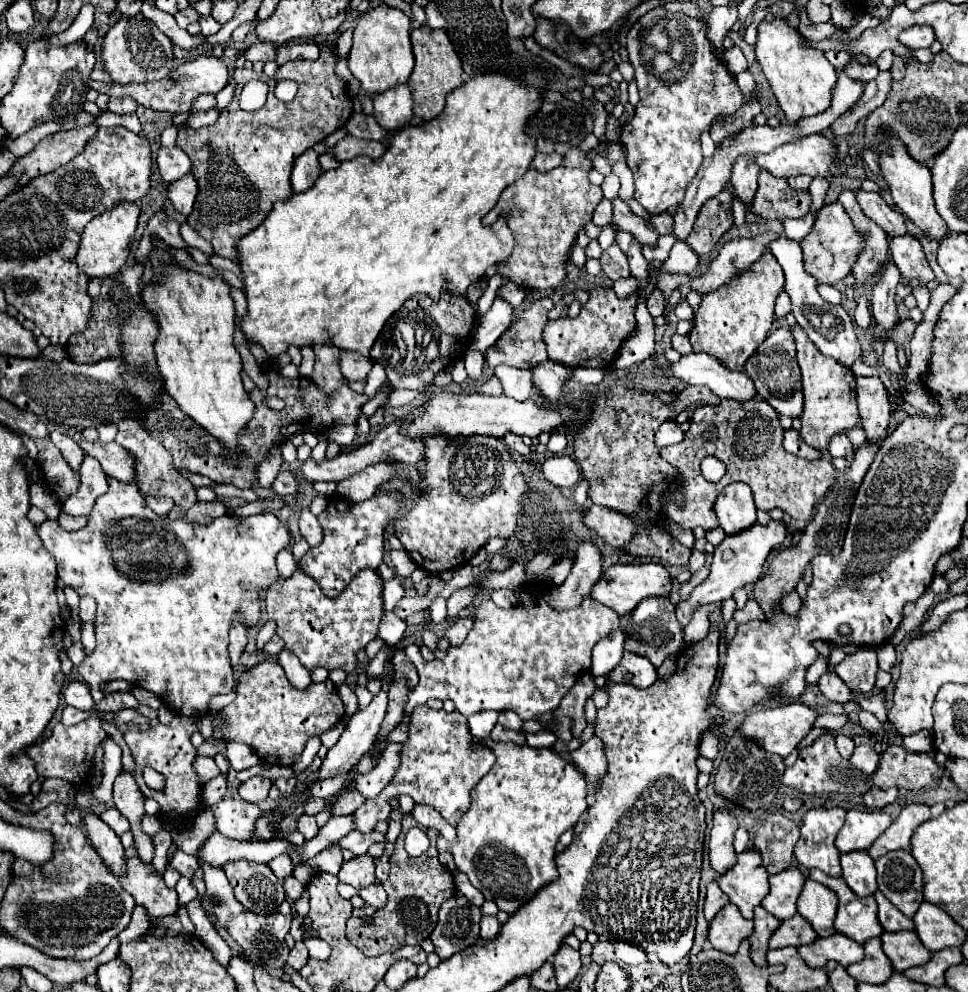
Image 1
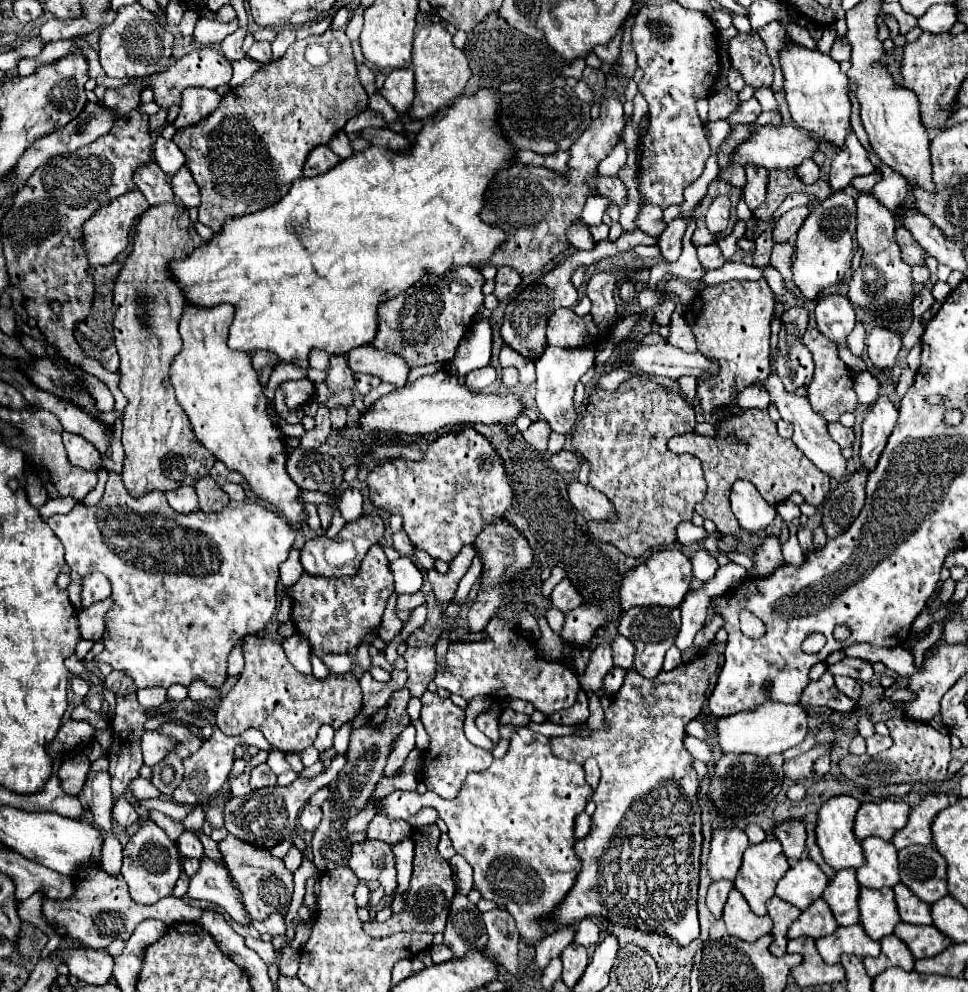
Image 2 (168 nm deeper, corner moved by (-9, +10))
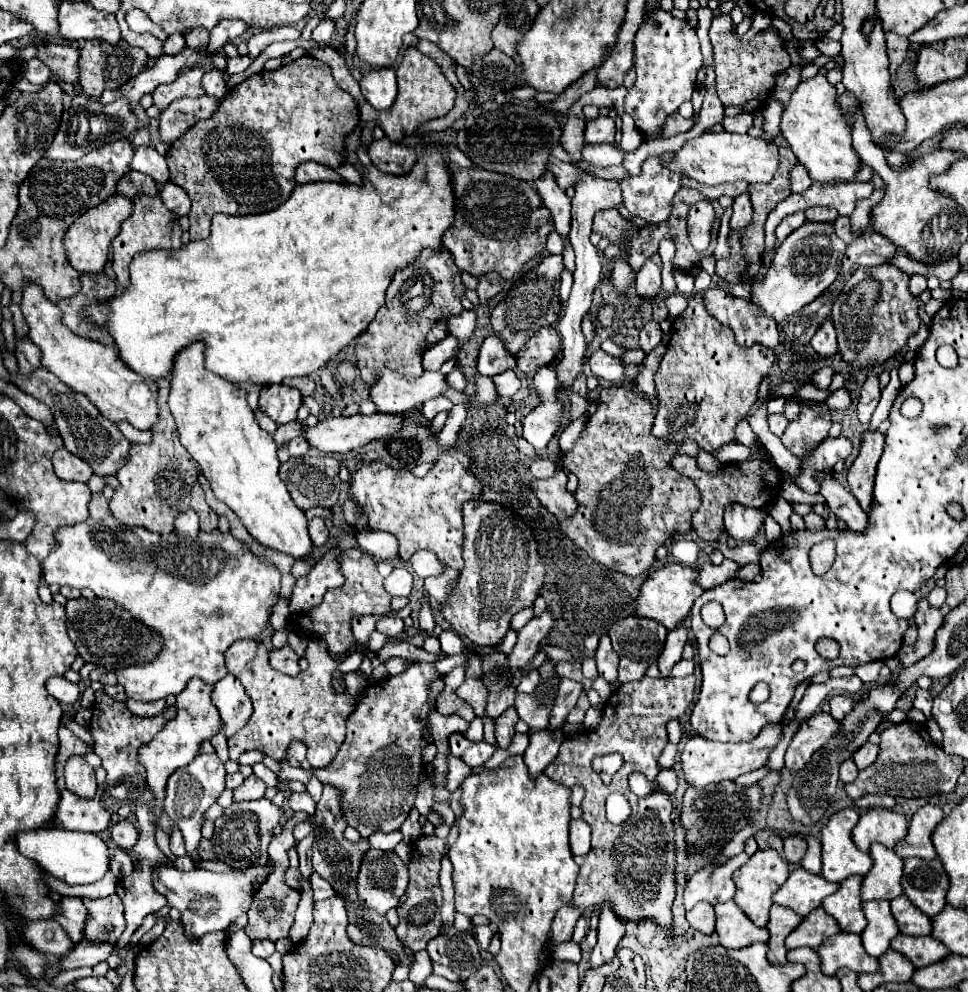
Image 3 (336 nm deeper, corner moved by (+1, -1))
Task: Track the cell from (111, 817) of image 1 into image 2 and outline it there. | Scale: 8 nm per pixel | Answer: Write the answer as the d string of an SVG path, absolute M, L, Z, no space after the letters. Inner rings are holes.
M124 796L118 798L118 802L114 804L114 820L116 820L122 828L128 828L128 826L134 824L138 818L140 818L140 816L138 816L136 808L134 808Z

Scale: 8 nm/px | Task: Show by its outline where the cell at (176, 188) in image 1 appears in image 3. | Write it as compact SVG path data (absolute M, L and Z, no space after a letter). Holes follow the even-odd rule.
M170 181L162 187L160 199L162 199L164 205L166 205L172 213L176 213L178 217L188 215L188 211L190 211L190 199L188 199L188 195L186 195L184 191L180 191L180 187L176 187L176 185L170 183Z

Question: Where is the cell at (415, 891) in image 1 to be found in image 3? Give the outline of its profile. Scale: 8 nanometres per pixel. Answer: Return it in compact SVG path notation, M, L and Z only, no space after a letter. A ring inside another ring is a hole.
M422 835L420 839L414 841L414 851L412 859L408 863L408 873L410 873L410 883L406 887L404 897L398 903L398 925L396 925L396 935L398 939L408 945L412 951L426 949L428 941L434 939L440 933L442 927L442 917L440 917L440 907L442 907L442 891L438 885L438 873L440 873L440 859L444 855L444 841L440 837L428 837Z

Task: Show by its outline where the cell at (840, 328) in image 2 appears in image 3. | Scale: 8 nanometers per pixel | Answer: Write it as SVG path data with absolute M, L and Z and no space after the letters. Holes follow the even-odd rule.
M832 319L824 321L824 325L814 333L810 345L820 357L830 357L838 351L838 341L836 341L836 329L832 327Z

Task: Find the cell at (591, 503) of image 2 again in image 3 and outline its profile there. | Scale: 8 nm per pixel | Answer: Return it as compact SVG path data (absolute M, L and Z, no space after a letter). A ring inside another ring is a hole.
M557 467L554 477L550 479L534 479L534 491L536 497L552 515L556 515L558 521L564 521L572 517L578 511L578 501L574 493L566 489L568 477L563 469Z

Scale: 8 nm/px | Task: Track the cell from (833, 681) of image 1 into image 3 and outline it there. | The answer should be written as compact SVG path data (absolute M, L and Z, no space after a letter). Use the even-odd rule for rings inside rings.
M834 695L828 699L828 705L830 705L830 713L836 719L842 719L844 715L848 715L848 711L852 711L854 701L848 695Z

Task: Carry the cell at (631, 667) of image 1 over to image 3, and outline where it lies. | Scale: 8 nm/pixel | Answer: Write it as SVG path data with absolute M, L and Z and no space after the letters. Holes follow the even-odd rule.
M608 635L600 637L600 645L596 649L596 665L598 665L598 673L608 683L616 681L616 677L618 677L618 655L614 653L614 649L610 645L610 637Z

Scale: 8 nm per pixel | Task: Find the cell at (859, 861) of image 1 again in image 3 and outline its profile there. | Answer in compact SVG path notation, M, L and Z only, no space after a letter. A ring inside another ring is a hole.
M874 843L870 847L872 855L872 869L862 879L862 901L872 899L894 899L902 895L900 879L902 879L902 859L888 847Z

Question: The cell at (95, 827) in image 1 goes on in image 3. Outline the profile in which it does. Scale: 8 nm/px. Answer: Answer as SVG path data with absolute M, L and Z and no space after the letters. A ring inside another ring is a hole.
M72 755L66 761L66 787L82 797L82 799L92 799L92 795L96 795L96 777L94 777L94 769L80 757L80 755Z

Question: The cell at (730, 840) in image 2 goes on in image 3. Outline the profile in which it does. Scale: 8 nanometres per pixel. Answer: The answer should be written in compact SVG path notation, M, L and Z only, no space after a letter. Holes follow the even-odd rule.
M740 853L740 855L724 861L722 865L708 863L702 869L698 869L688 879L688 885L686 885L686 891L684 891L686 911L690 911L692 905L696 905L698 901L708 901L710 905L730 901L734 897L732 873L738 867L742 867L746 859L748 859L748 855Z

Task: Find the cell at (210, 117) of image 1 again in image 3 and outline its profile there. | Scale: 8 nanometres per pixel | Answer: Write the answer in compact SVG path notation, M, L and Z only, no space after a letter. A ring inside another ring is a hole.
M198 97L198 99L178 99L160 115L160 137L166 143L174 143L182 137L196 121L208 119L218 107L218 99Z

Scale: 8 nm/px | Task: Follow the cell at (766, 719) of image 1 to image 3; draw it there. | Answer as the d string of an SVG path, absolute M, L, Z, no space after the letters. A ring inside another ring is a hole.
M782 723L764 727L764 731L760 731L760 735L756 735L756 739L752 739L748 743L718 743L718 741L710 741L700 735L694 735L686 741L684 755L680 757L682 759L682 773L684 773L686 781L698 789L706 787L708 783L736 779L740 775L746 775L754 769L764 767L772 749L778 745L780 739L782 739Z

